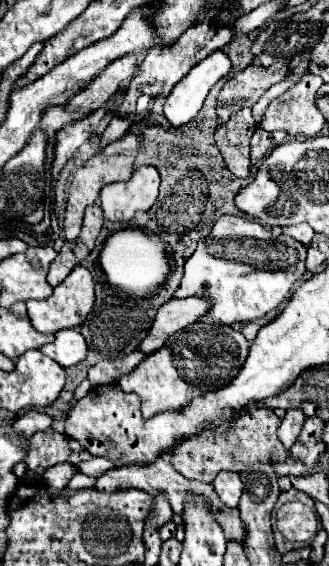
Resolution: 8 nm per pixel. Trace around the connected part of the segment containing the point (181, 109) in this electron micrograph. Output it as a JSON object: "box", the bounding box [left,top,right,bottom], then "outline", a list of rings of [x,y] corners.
{"box":[163,51,231,127],"outline":[[[213,51],[213,55],[205,57],[201,63],[189,71],[185,79],[177,87],[173,87],[171,95],[165,99],[163,113],[173,127],[181,127],[189,123],[201,109],[211,87],[223,79],[231,71],[231,61],[223,51]]]}

